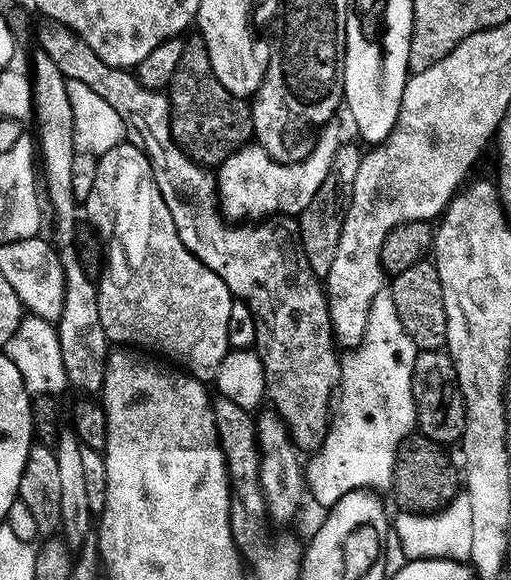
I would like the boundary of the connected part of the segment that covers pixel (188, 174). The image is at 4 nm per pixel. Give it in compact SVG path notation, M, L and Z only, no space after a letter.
M41 20L38 26L36 23L35 34L36 30L36 45L43 52L47 52L47 56L51 56L55 68L59 68L59 72L63 72L63 76L69 82L87 84L91 92L103 96L103 100L107 100L107 104L111 104L111 108L119 112L125 125L128 145L139 148L149 157L155 184L159 184L159 192L163 192L163 200L167 200L167 208L171 211L171 220L175 220L175 228L179 228L179 240L183 240L189 251L203 265L211 268L211 272L215 272L215 276L219 276L223 284L227 284L234 299L246 302L257 317L255 349L265 369L265 392L271 406L273 402L272 409L277 417L285 423L285 429L288 430L293 445L301 452L319 450L331 421L330 414L335 402L335 393L341 383L341 361L339 353L337 354L333 348L335 335L333 321L329 315L329 299L322 283L308 266L307 257L301 247L298 219L277 216L254 225L252 227L254 230L232 228L227 225L219 211L218 183L214 175L206 167L191 161L173 140L168 97L156 90L143 88L137 83L134 73L121 70L118 66L108 66L103 60L99 60L99 56L95 56L95 52L91 52L87 43L71 28L58 22Z

